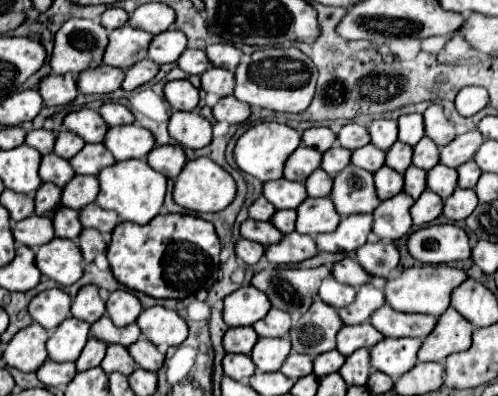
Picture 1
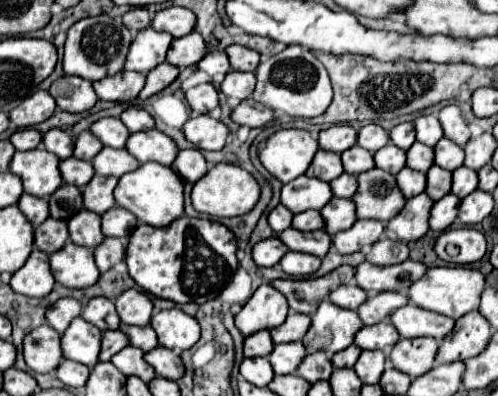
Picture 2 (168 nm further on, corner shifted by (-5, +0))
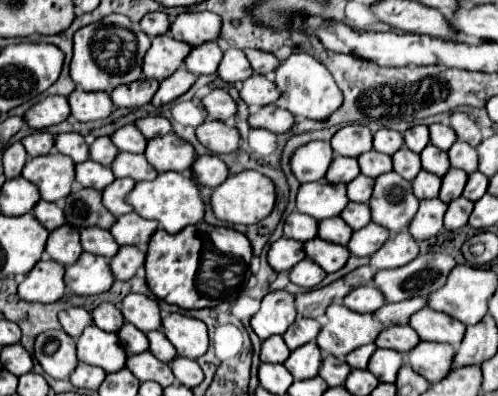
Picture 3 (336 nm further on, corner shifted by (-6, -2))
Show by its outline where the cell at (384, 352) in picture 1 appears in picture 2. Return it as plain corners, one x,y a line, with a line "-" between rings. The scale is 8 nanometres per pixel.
401,338
389,352
389,360
393,368
417,378
433,368
433,360
437,354
439,342
435,338

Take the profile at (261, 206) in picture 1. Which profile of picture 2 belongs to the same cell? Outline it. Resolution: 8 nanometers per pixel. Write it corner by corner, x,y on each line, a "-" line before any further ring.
279,204
277,208
273,208
267,216
269,220
269,226
273,228
273,232
281,232
281,230
287,230
291,226
291,218
293,218
293,212
289,212
283,204

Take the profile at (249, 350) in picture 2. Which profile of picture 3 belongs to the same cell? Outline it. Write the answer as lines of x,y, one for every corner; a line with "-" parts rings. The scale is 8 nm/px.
272,336
270,340
262,342
262,352
260,352
260,360
262,362
286,362
290,356
290,348
286,346
282,336

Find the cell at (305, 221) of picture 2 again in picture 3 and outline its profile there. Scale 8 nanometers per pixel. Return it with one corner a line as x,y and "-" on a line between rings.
330,218
330,220
320,220
320,238
334,242
334,244
348,244
352,238
352,228
342,220
342,218

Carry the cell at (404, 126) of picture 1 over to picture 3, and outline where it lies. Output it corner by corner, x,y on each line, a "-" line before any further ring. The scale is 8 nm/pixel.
432,124
430,126
430,140
434,146
442,150
450,150
450,146
456,142
456,134
448,124

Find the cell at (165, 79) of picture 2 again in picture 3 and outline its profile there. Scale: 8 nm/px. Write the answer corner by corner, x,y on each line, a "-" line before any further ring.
182,66
180,72
174,72
174,76
170,76
170,78
160,82
160,88
158,88
152,104
156,108
160,108
162,104
168,104
168,102
180,98
182,94
186,94
192,88
194,82
196,82
196,76

